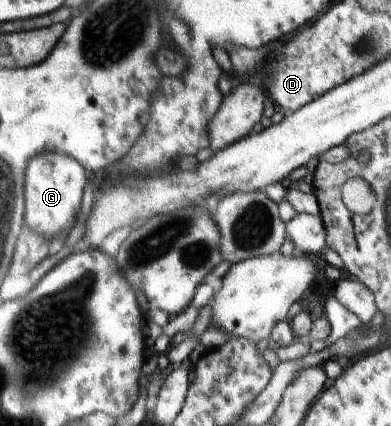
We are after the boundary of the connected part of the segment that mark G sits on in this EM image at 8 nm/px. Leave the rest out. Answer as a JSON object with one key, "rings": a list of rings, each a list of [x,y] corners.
{"rings":[[[39,153],[37,161],[29,165],[29,189],[24,192],[24,197],[29,197],[29,205],[25,205],[24,209],[29,209],[29,213],[24,213],[24,227],[45,239],[55,237],[59,231],[69,227],[81,205],[85,183],[85,169],[75,158],[65,153]]]}

